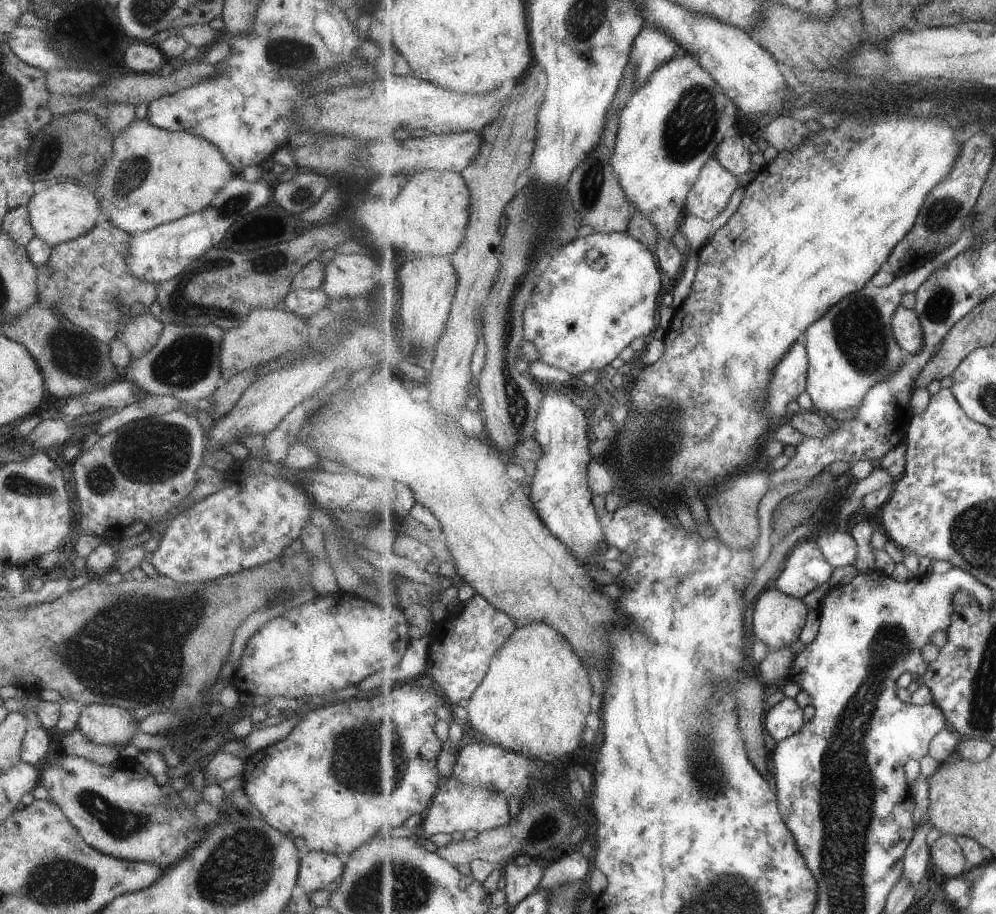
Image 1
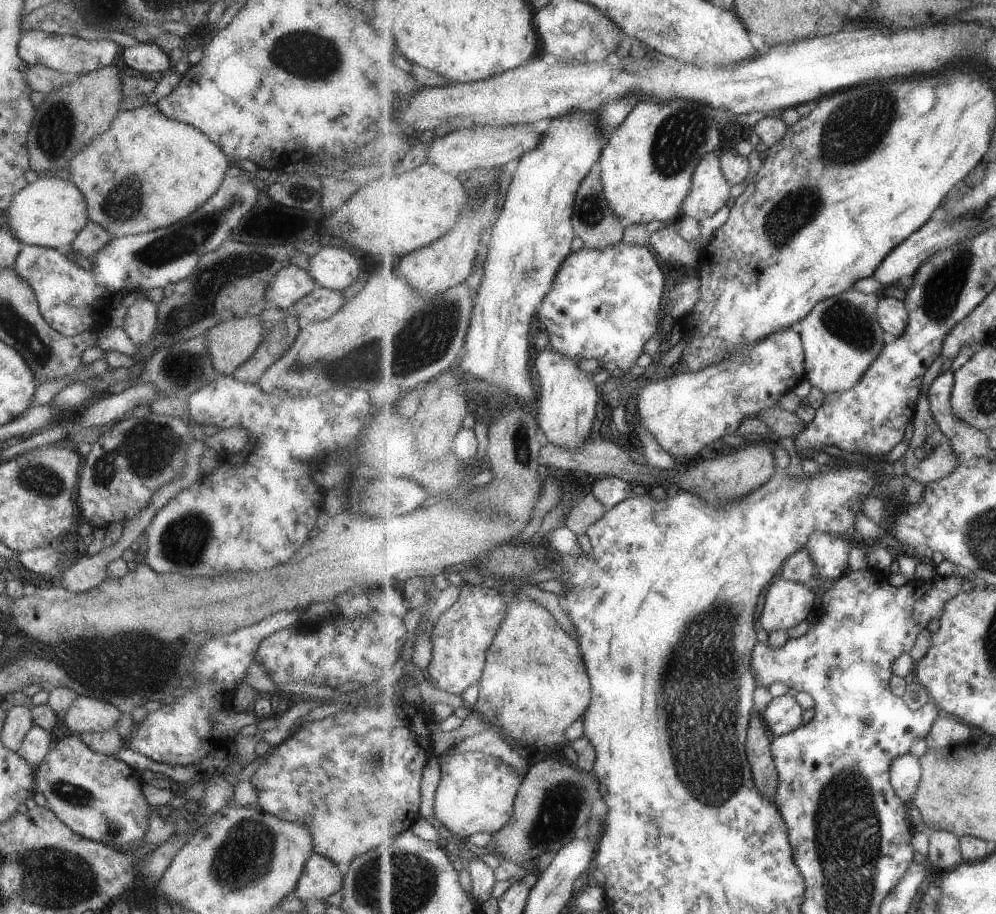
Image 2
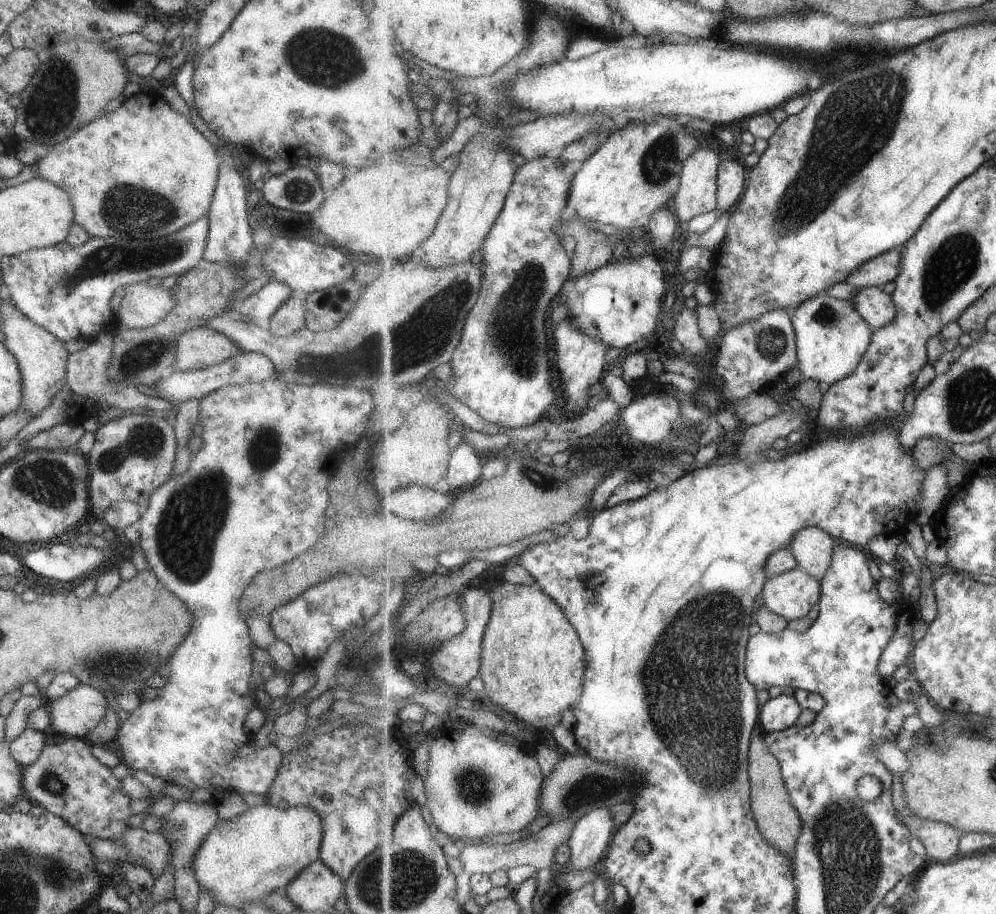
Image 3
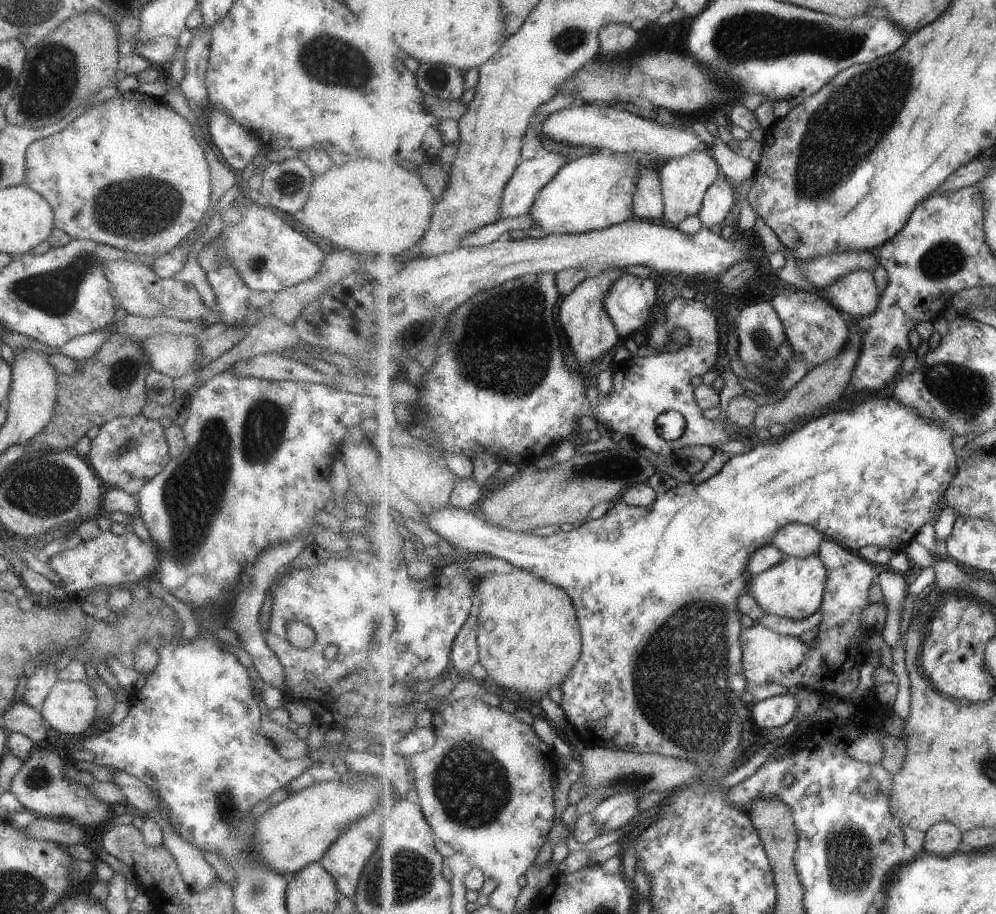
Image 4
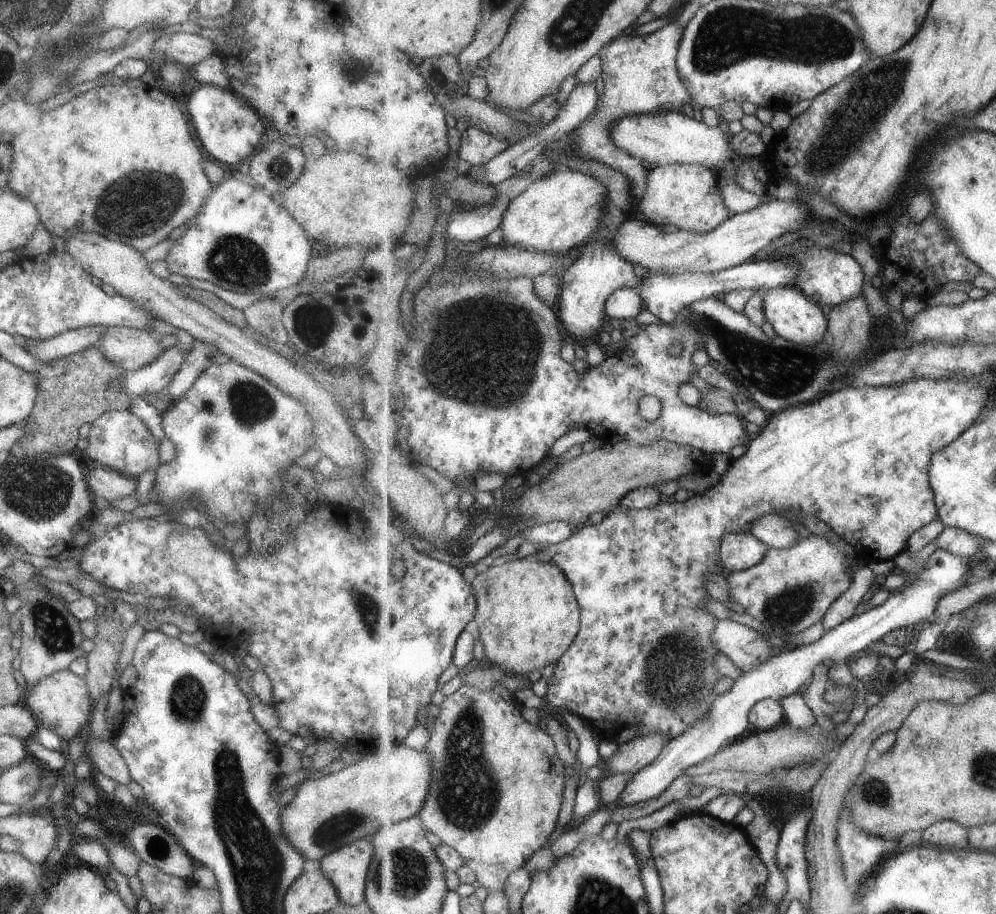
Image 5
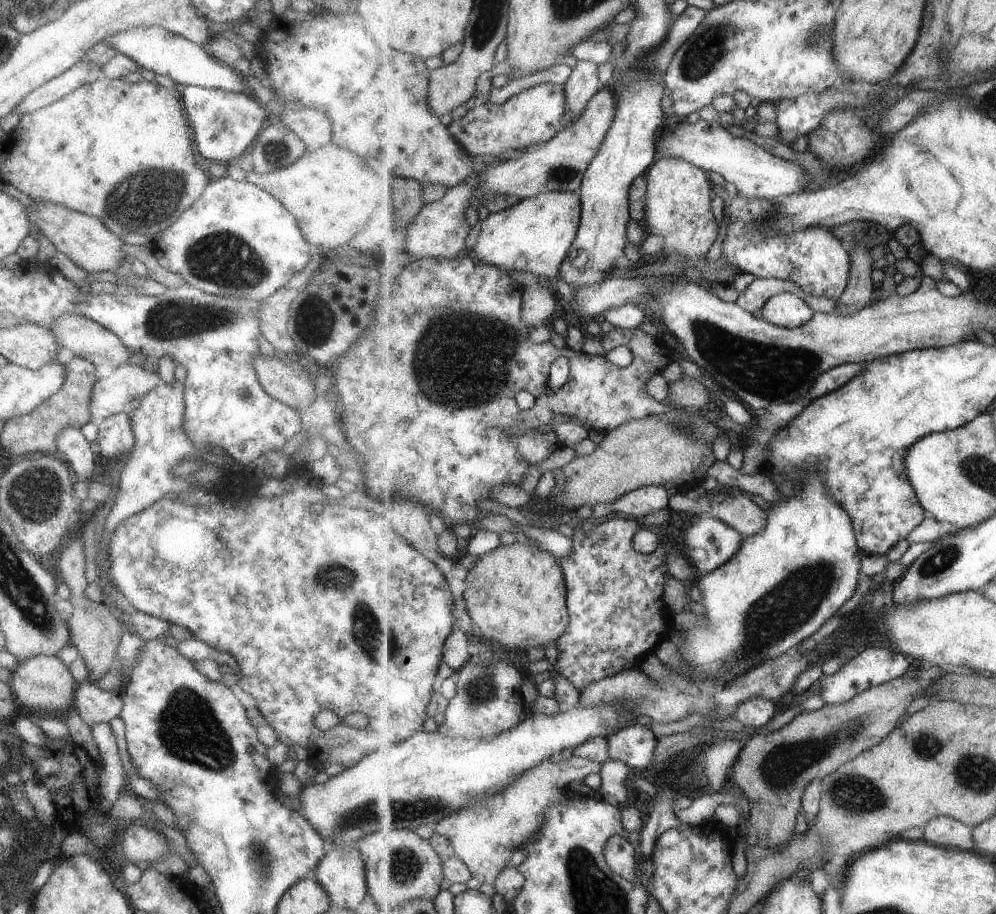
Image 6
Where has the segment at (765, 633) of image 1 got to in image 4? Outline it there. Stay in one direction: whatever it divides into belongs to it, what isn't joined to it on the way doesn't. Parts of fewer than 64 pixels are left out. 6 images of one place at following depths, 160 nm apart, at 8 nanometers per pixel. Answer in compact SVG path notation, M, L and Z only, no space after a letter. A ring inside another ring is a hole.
M818 554L808 559L785 558L777 566L754 575L750 580L748 592L757 599L767 613L803 620L821 610L828 578L829 570Z

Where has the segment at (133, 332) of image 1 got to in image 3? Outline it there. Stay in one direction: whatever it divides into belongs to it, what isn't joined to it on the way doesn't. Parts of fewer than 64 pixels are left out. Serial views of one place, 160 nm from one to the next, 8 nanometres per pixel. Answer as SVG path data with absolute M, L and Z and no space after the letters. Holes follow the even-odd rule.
M137 280L123 288L124 296L114 315L113 322L123 329L144 329L154 325L174 307L174 298L170 292L163 290L159 285L151 287L145 280Z

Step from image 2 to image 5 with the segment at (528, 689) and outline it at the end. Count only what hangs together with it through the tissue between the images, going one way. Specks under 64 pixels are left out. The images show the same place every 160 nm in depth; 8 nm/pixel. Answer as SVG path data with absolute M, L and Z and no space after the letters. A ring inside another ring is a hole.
M531 557L513 558L502 564L481 568L471 582L477 598L477 610L473 618L478 627L478 641L492 664L497 664L507 676L527 678L533 670L543 670L560 661L571 648L582 625L582 607L574 586L566 574L551 563L542 563Z

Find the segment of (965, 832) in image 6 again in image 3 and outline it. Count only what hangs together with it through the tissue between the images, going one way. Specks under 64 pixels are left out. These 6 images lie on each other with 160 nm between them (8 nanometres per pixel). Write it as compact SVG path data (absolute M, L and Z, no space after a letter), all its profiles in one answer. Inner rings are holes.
M897 774L893 775L893 786L891 786L891 792L893 792L894 796L894 805L898 810L898 814L902 817L904 824L908 825L912 834L919 837L921 842L926 846L928 860L950 863L951 861L955 861L957 857L961 855L960 840L964 834L959 829L956 829L954 826L947 824L946 822L932 821L918 817L917 815L912 815L908 808L903 781L900 776L897 776Z

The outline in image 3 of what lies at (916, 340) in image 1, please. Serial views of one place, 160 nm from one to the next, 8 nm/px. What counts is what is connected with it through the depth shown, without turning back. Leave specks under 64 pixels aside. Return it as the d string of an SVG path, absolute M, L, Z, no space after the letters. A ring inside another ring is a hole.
M861 287L853 297L858 311L876 331L891 324L897 316L892 295L885 294L882 287Z

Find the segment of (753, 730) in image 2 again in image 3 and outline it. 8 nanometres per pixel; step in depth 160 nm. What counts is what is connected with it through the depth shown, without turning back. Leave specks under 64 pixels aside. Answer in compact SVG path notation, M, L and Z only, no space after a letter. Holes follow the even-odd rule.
M755 732L750 740L750 783L752 786L752 810L759 830L766 839L792 856L798 838L805 834L799 811L793 806L791 792L787 790L782 764L771 752L763 732Z

